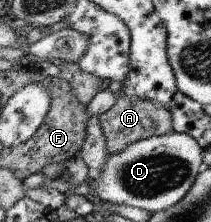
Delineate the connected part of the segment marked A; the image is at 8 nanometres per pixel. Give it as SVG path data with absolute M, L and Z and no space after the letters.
M133 93L125 94L110 102L105 112L97 117L103 137L105 138L106 153L119 153L137 139L145 139L149 135L161 135L172 131L171 115L165 107L157 107L151 101L141 99Z

